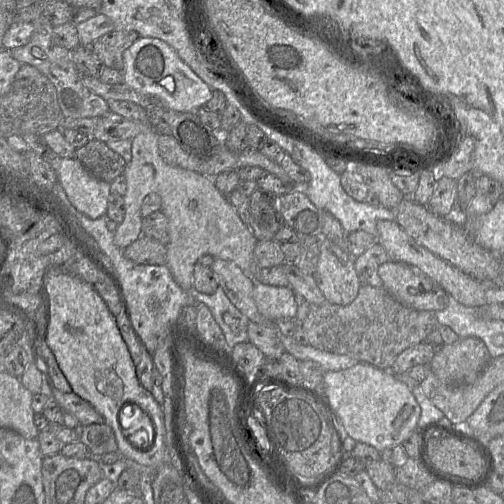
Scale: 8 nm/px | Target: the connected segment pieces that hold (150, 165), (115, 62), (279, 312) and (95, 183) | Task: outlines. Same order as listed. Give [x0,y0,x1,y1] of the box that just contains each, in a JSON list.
[[114,131,258,292],[90,30,139,71],[253,282,296,321],[55,158,110,219]]

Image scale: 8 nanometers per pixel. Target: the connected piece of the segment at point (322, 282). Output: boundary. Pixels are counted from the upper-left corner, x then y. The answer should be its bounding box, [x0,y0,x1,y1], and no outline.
[313,233,361,305]

